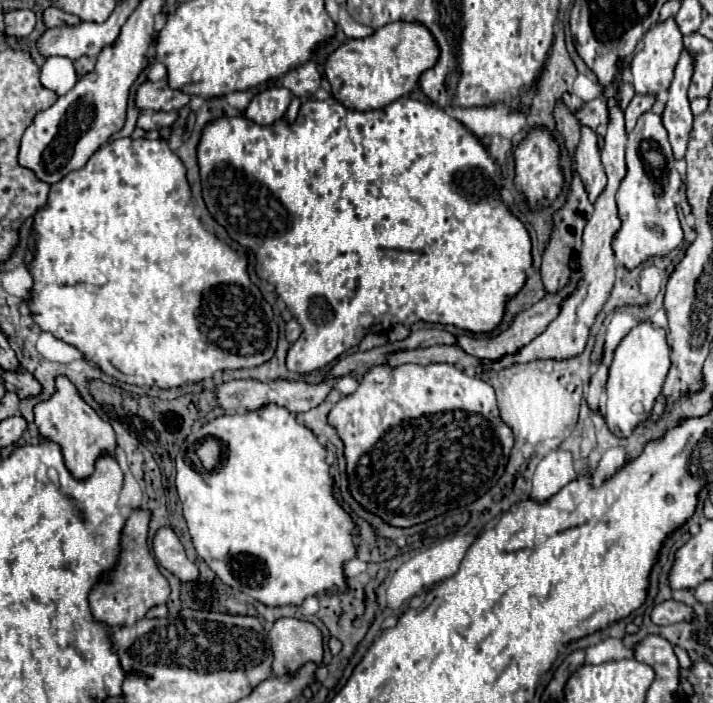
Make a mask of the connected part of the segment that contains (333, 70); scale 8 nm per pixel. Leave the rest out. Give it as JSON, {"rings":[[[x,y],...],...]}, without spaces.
{"rings":[[[388,23],[380,29],[376,29],[374,35],[366,39],[352,39],[346,45],[342,45],[338,51],[334,51],[326,65],[324,65],[324,75],[330,79],[330,93],[336,101],[340,101],[346,109],[352,111],[370,111],[370,109],[382,109],[384,105],[412,93],[418,87],[420,75],[428,69],[432,69],[438,63],[440,57],[440,47],[430,33],[430,29],[422,23]]]}

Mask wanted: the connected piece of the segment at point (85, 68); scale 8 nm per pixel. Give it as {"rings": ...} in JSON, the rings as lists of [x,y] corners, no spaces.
{"rings":[[[80,57],[78,61],[74,61],[74,67],[76,67],[78,77],[90,73],[94,69],[94,65],[96,65],[96,59],[90,59],[90,57]]]}

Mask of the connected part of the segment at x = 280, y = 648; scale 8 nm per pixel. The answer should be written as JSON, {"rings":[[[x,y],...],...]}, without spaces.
{"rings":[[[278,619],[270,629],[270,641],[276,677],[282,677],[284,669],[294,675],[308,661],[322,665],[324,637],[314,623],[302,619]]]}

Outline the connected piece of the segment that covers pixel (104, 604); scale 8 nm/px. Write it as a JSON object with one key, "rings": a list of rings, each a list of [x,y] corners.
{"rings":[[[134,509],[128,517],[122,531],[122,553],[118,567],[110,573],[108,581],[98,583],[90,593],[90,607],[98,621],[104,621],[110,627],[116,625],[132,625],[138,619],[144,619],[146,611],[168,601],[170,585],[166,577],[160,573],[148,545],[148,525],[152,513],[146,509]]]}

